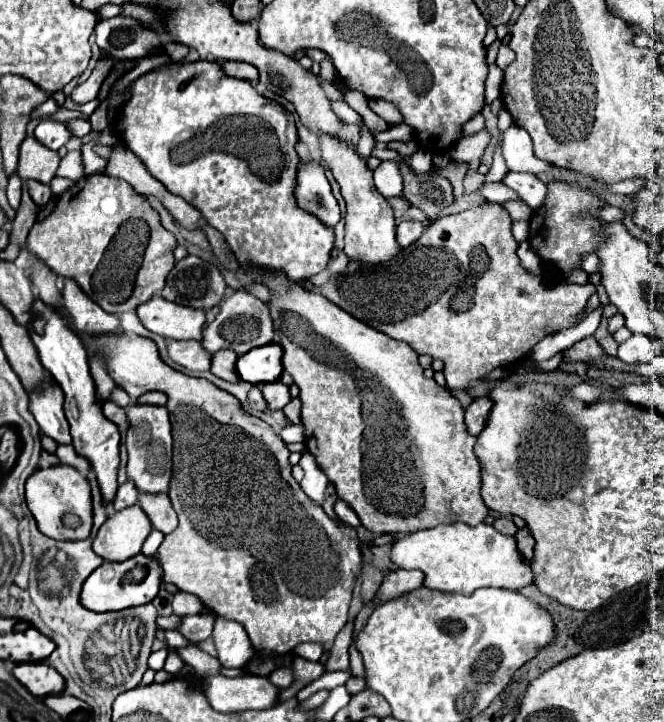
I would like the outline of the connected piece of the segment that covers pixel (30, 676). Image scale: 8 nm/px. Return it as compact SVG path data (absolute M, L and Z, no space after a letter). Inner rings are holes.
M20 663L12 669L12 675L36 697L58 695L64 691L62 675L46 663Z

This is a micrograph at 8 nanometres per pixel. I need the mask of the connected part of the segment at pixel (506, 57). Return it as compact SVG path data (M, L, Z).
M500 45L498 57L496 57L496 65L504 71L512 61L514 61L514 51L512 51L508 45Z

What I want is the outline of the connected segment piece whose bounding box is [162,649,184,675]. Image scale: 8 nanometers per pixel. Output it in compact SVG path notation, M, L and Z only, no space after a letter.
M168 649L168 659L166 659L166 663L164 663L162 669L168 671L168 673L172 673L172 675L176 675L182 667L184 667L184 661L176 655L174 649Z

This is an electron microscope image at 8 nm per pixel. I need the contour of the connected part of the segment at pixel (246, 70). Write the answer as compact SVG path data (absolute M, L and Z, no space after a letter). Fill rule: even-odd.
M226 61L226 63L222 63L222 67L224 67L226 73L230 73L236 79L248 79L250 83L256 83L258 81L258 69L252 67L252 65L248 65L248 63Z

